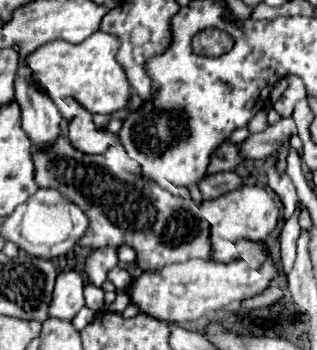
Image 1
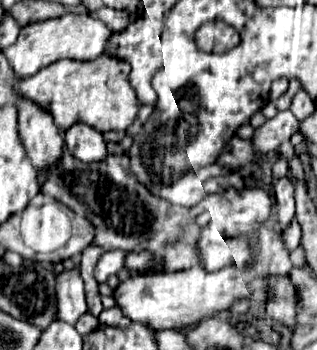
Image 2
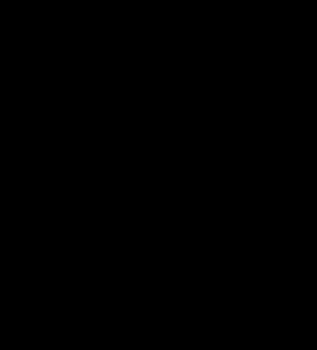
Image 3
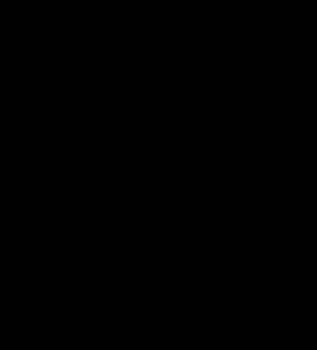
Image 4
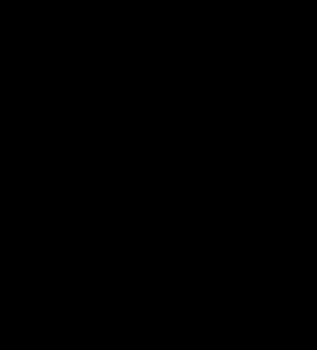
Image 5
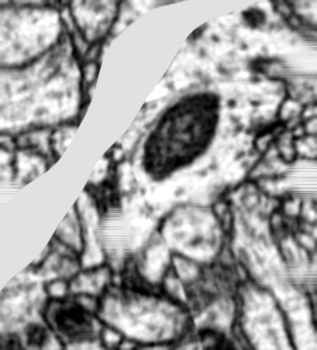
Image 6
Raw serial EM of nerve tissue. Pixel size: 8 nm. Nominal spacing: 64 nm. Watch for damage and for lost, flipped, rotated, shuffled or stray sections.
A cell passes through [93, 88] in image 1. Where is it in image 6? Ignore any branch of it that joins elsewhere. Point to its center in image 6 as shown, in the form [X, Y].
[54, 90]

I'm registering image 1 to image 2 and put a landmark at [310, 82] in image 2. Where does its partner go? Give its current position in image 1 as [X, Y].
[309, 87]

